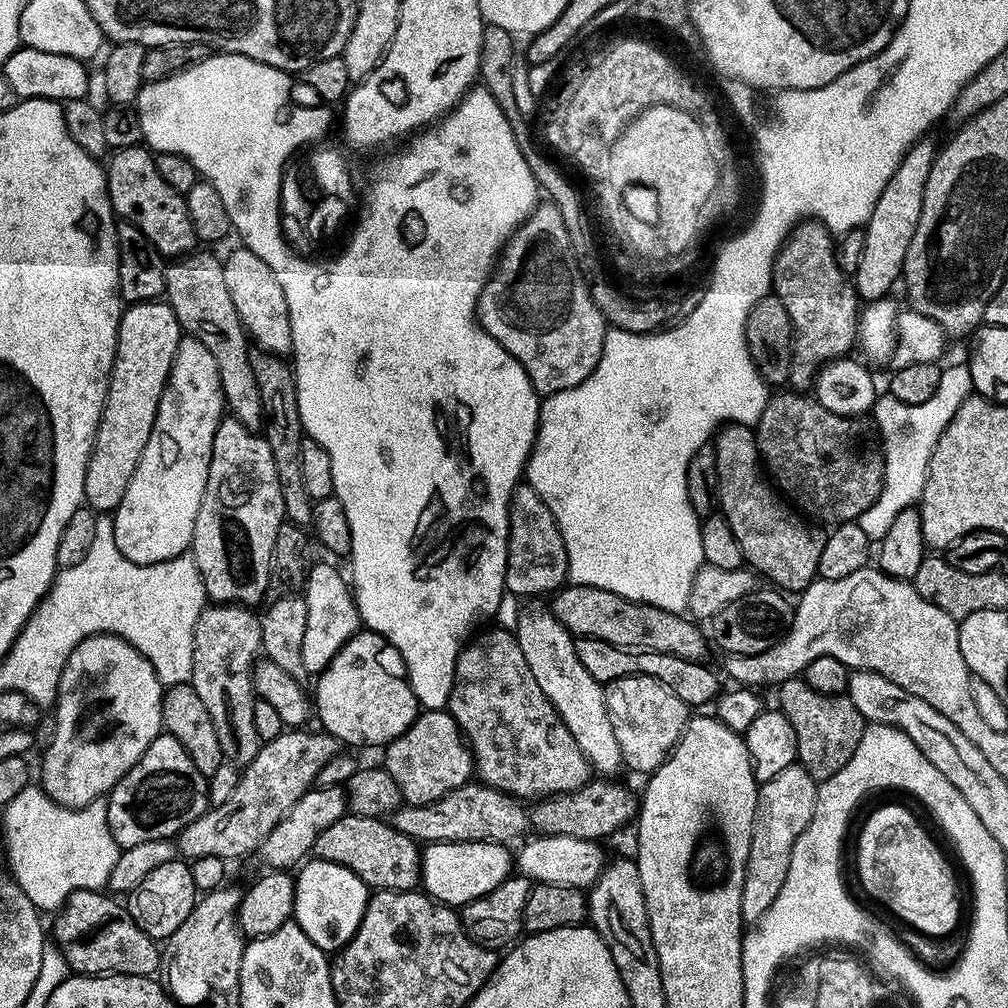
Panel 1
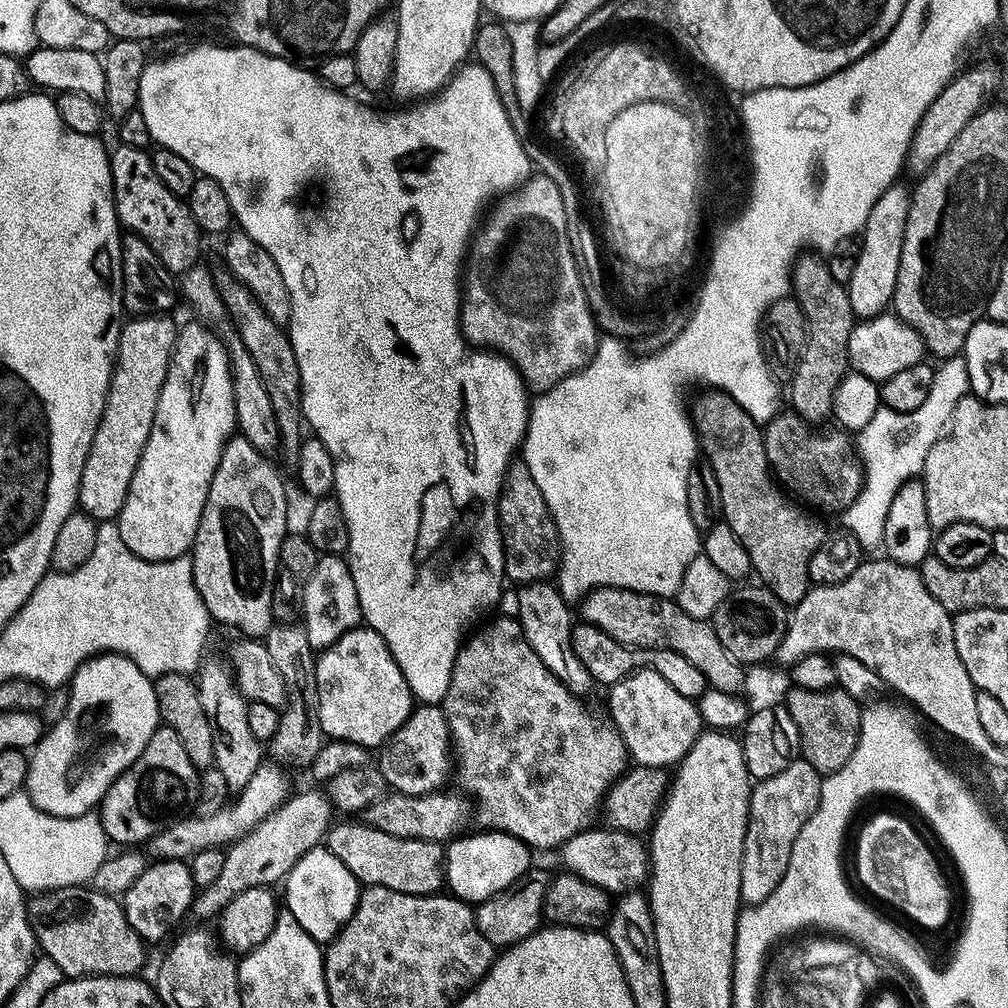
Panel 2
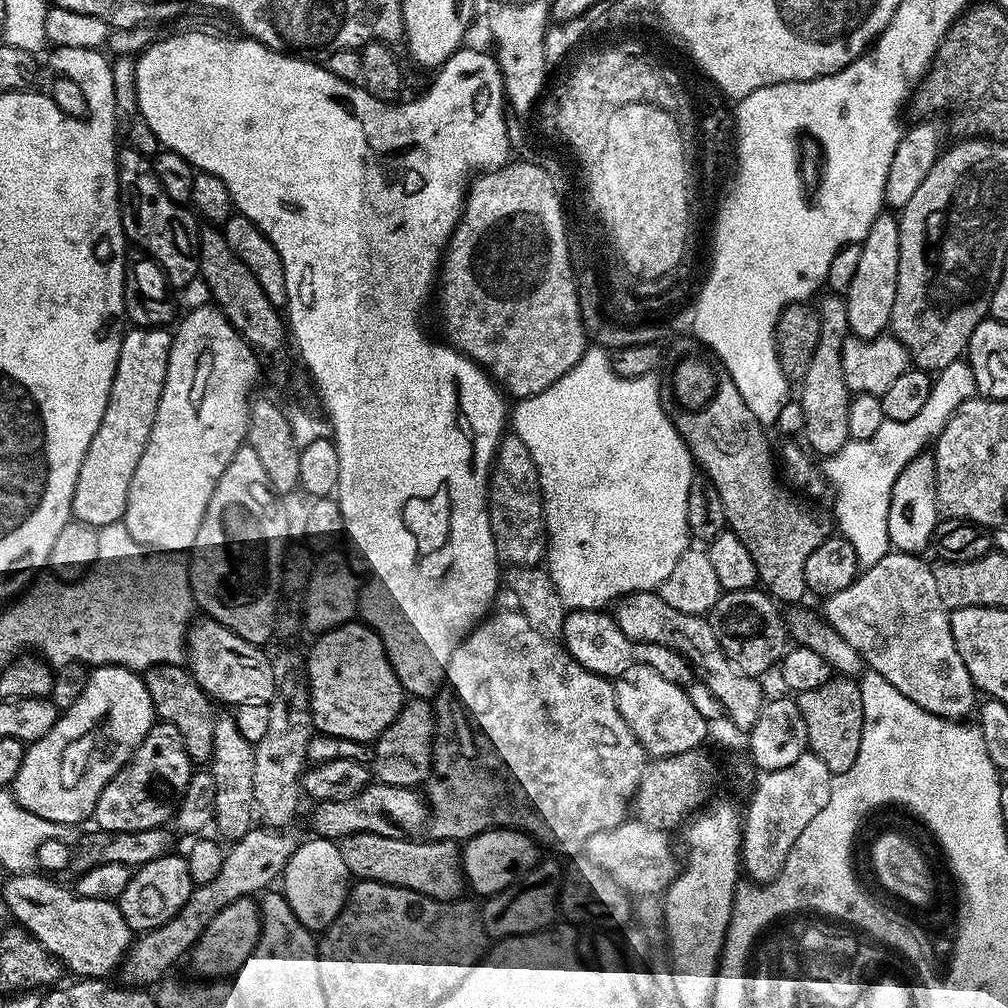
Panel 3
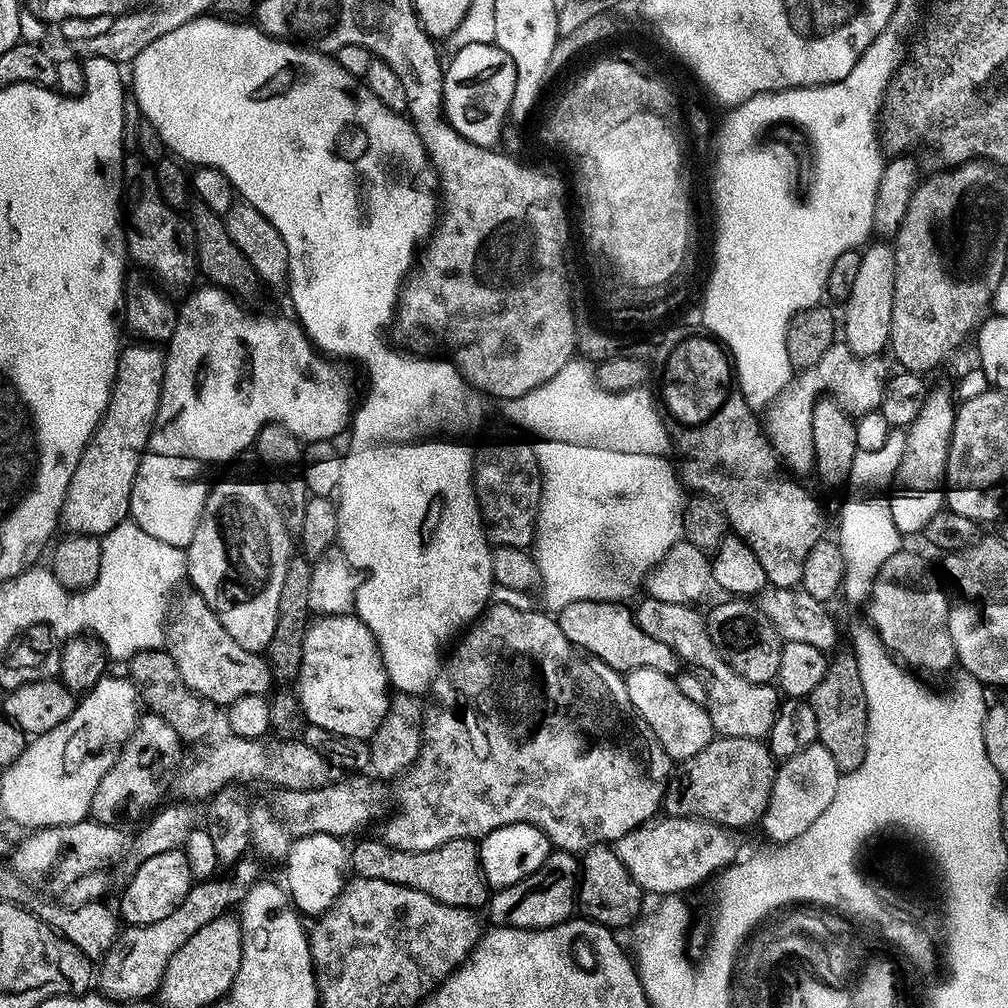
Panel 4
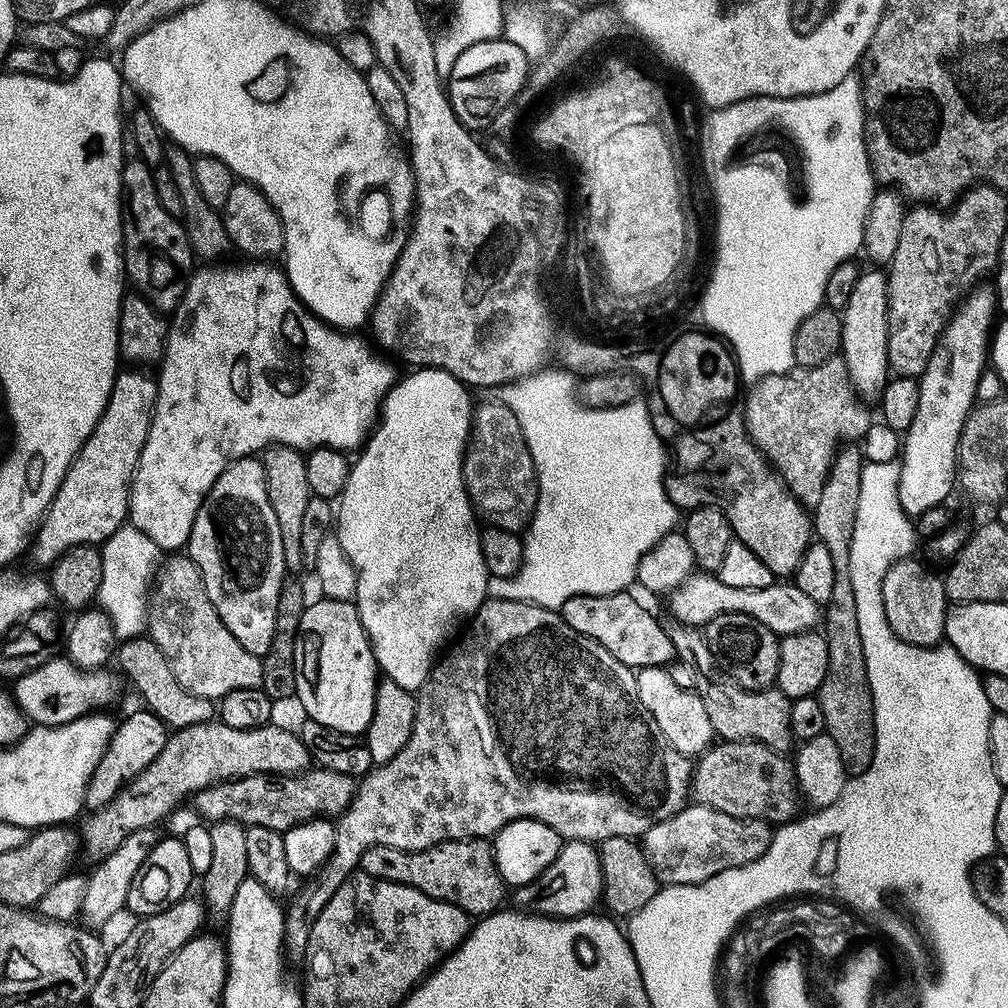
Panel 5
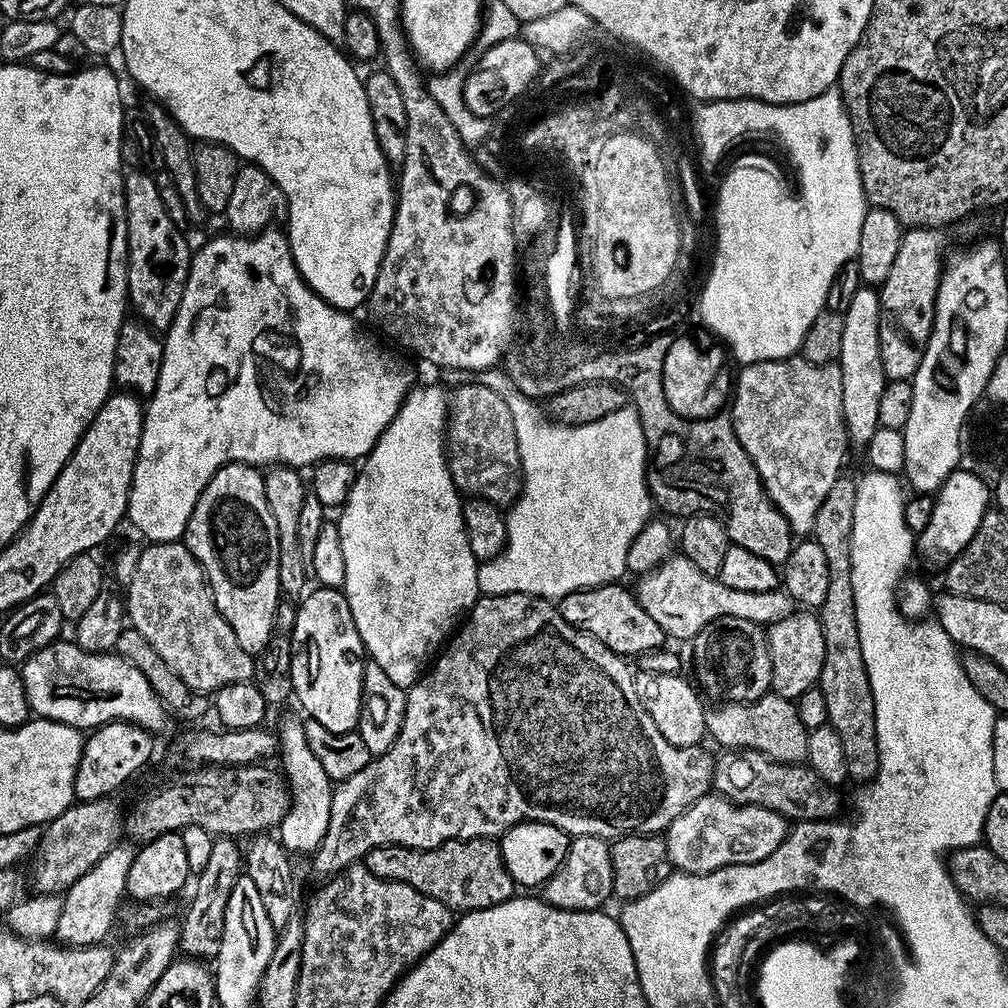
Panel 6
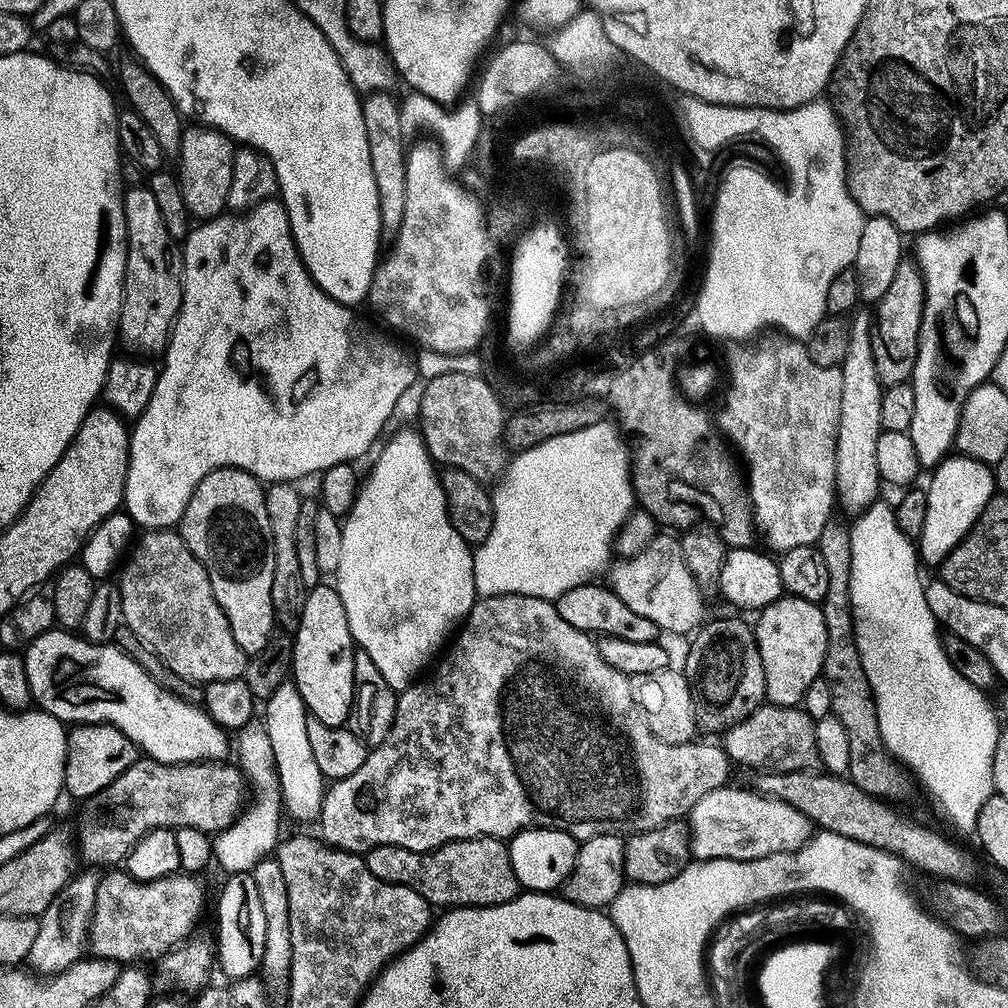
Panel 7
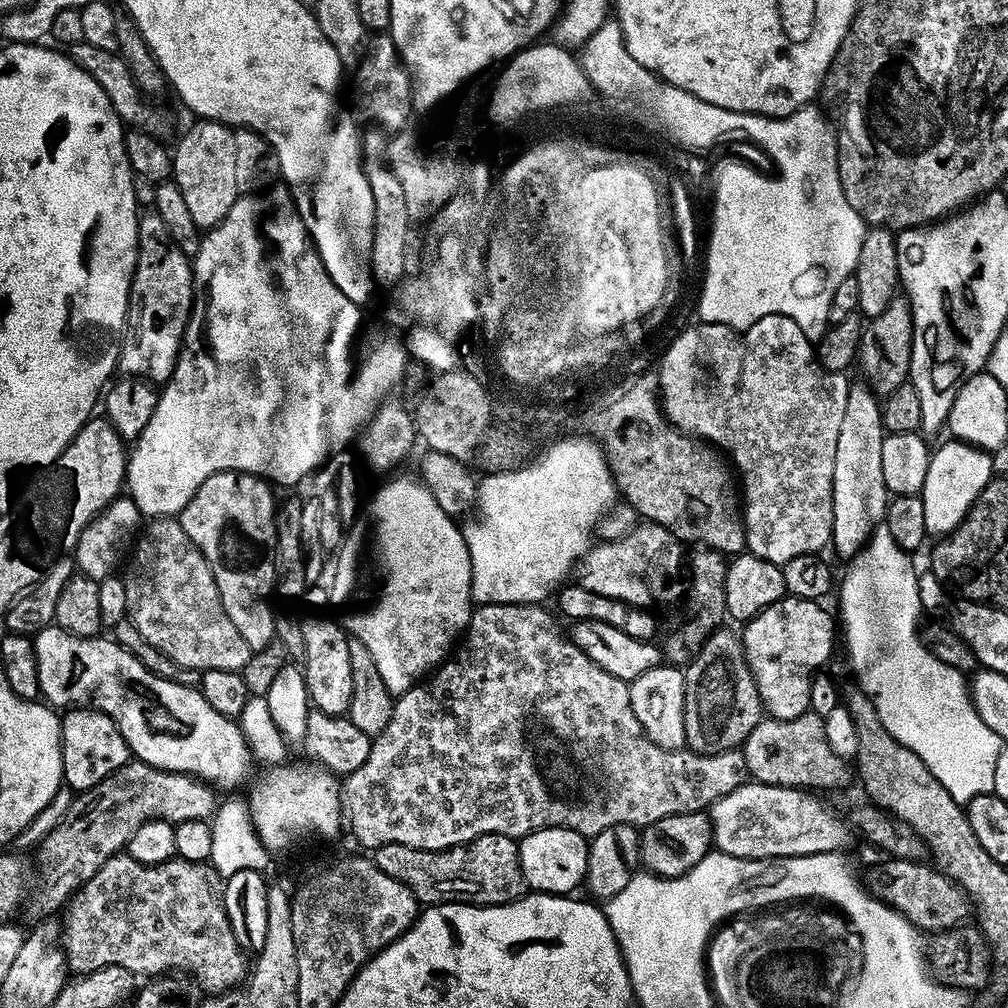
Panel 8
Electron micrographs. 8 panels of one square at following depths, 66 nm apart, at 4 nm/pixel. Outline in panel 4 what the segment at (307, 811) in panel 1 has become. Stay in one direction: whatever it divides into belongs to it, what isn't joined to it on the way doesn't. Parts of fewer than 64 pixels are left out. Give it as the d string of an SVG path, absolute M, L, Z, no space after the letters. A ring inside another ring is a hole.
M245 858L231 865L229 872L232 873L225 880L213 878L193 883L186 898L182 898L182 902L178 902L178 906L174 906L174 910L170 910L170 914L166 914L166 918L161 918L159 922L125 927L99 961L99 991L109 1000L147 1000L155 997L160 991L160 983L170 958L174 958L174 954L178 954L178 950L186 946L186 942L190 942L192 935L202 930L206 922L214 922L214 918L235 909L250 886L256 884L261 875L261 865L251 859Z

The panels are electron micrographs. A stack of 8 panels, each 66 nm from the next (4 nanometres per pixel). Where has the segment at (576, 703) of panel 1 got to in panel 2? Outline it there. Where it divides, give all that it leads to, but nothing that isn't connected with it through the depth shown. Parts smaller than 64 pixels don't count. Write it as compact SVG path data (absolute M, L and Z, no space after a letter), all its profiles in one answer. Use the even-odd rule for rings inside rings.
M547 579L534 581L530 584L521 584L515 589L516 612L515 615L522 626L522 634L526 642L542 658L546 670L554 674L573 694L581 694L588 687L593 687L594 681L591 674L582 666L582 662L575 656L571 646L571 634L574 627L574 612L570 609L569 601L564 599L559 587ZM573 616L573 620L572 620Z

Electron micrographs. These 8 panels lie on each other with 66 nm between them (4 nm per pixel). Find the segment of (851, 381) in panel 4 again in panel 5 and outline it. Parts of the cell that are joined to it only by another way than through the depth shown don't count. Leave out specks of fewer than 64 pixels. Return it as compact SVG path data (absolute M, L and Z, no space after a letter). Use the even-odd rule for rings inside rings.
M833 358L813 368L797 367L777 376L762 376L749 388L752 389L748 392L748 401L742 407L745 432L768 459L768 463L780 473L781 480L792 495L805 506L815 506L822 495L822 486L826 486L832 458L842 442L859 441L874 422L864 409L865 401L852 388L843 359Z

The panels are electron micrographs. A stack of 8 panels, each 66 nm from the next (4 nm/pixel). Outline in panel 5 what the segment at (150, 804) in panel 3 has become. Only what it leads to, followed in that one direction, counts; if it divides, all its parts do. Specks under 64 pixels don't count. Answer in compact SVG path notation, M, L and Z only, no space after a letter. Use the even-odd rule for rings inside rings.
M139 711L130 713L124 721L121 719L117 723L116 732L110 738L108 749L102 754L102 758L86 786L85 809L105 808L129 780L135 780L138 773L146 770L158 758L158 754L162 754L162 748L166 746L170 735L169 729L152 712Z

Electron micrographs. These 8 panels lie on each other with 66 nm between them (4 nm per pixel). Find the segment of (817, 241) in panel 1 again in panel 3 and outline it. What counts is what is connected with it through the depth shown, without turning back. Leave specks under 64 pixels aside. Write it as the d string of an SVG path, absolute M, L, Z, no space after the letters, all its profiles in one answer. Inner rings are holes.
M828 296L818 307L820 317L820 337L818 346L810 358L810 366L806 366L804 379L800 388L800 412L804 415L804 436L808 439L807 447L817 457L827 458L836 455L838 450L850 439L848 435L848 405L850 393L848 384L842 374L842 346L848 339L848 306L843 299Z

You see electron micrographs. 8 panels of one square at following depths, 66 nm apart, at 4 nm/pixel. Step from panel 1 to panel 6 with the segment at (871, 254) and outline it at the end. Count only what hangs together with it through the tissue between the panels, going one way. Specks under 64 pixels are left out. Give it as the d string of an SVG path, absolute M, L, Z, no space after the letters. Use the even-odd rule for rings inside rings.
M860 286L860 289L853 294L848 300L848 309L843 309L842 312L844 318L844 325L842 326L842 350L840 351L840 359L838 361L840 365L840 373L842 374L842 412L844 414L844 427L848 429L848 439L853 445L860 444L860 446L866 446L870 442L870 438L874 434L874 430L880 427L878 422L878 405L882 398L882 390L886 383L886 377L884 375L884 367L882 366L882 350L880 349L880 294L875 287L872 286Z

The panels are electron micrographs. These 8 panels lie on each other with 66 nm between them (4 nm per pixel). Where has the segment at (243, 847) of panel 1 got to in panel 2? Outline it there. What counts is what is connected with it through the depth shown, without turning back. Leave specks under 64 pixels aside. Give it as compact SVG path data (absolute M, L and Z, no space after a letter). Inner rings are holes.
M261 762L258 770L254 770L254 778L246 782L246 786L235 793L233 802L228 802L209 816L195 814L185 815L168 824L158 834L154 834L146 841L146 852L153 861L157 860L183 860L191 861L194 854L204 848L219 848L231 846L241 840L254 826L258 826L275 808L280 807L290 795L288 789L288 776L285 769L276 762Z

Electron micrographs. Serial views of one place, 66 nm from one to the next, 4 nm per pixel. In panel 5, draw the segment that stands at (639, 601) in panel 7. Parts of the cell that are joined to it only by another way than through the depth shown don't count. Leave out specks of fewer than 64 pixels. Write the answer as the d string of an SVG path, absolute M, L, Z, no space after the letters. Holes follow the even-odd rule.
M700 570L686 577L667 600L668 608L672 611L671 619L685 626L709 624L718 614L750 614L750 618L762 622L762 626L770 626L774 635L783 638L819 629L822 624L821 605L798 590L795 582L774 582L770 586L762 586L762 590L745 590L726 586L719 575Z

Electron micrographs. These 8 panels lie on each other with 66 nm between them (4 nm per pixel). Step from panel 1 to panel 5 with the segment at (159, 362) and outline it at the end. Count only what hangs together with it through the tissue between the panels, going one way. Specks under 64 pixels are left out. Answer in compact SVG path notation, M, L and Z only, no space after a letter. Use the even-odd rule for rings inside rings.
M117 371L104 413L66 470L52 504L34 533L30 556L32 552L40 564L55 564L65 552L79 544L103 545L129 519L132 477L146 446L152 409L156 406L157 381L144 373L147 371L128 371L132 372Z

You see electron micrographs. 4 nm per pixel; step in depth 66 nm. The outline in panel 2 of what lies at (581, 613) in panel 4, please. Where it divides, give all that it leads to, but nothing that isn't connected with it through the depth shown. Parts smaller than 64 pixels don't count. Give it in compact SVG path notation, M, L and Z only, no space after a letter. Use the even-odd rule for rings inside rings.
M577 623L572 629L571 646L575 656L582 662L582 666L591 674L592 680L604 684L603 686L614 685L624 676L644 667L661 674L662 678L665 678L670 686L674 686L674 690L683 697L699 699L708 688L705 675L677 652L670 651L668 648L627 649L593 624Z

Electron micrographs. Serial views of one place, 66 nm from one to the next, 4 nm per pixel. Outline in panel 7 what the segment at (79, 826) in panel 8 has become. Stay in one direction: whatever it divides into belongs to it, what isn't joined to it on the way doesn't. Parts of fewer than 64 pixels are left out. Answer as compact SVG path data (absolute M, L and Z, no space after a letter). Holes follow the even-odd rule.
M138 758L135 762L132 763L126 770L122 770L122 774L118 774L118 778L114 778L114 782L110 782L110 786L106 786L102 793L102 801L104 800L104 808L100 802L92 802L87 805L88 809L80 816L80 836L78 832L78 856L81 861L84 860L85 865L96 866L92 864L112 864L108 866L116 866L119 862L127 861L130 850L134 845L136 845L139 840L147 832L153 832L159 828L167 828L169 830L175 830L178 828L193 828L194 830L202 830L203 832L209 834L215 834L221 832L223 828L229 828L236 817L240 815L242 809L246 804L246 795L244 796L244 788L246 792L246 779L244 773L240 770L235 763L228 764L229 762L197 762L194 764L163 764L157 760L151 758Z

